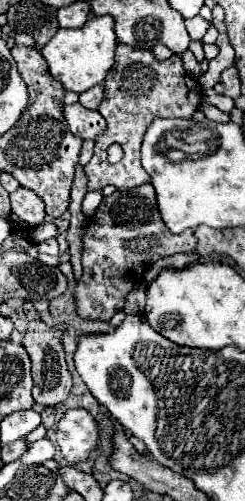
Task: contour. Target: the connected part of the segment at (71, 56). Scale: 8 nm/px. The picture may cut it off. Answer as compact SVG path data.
M92 16L84 26L64 30L60 28L54 38L40 50L42 56L48 62L50 74L64 84L66 90L72 92L86 92L88 88L102 84L108 70L114 64L114 50L118 46L116 34L114 34L114 18L110 16Z

